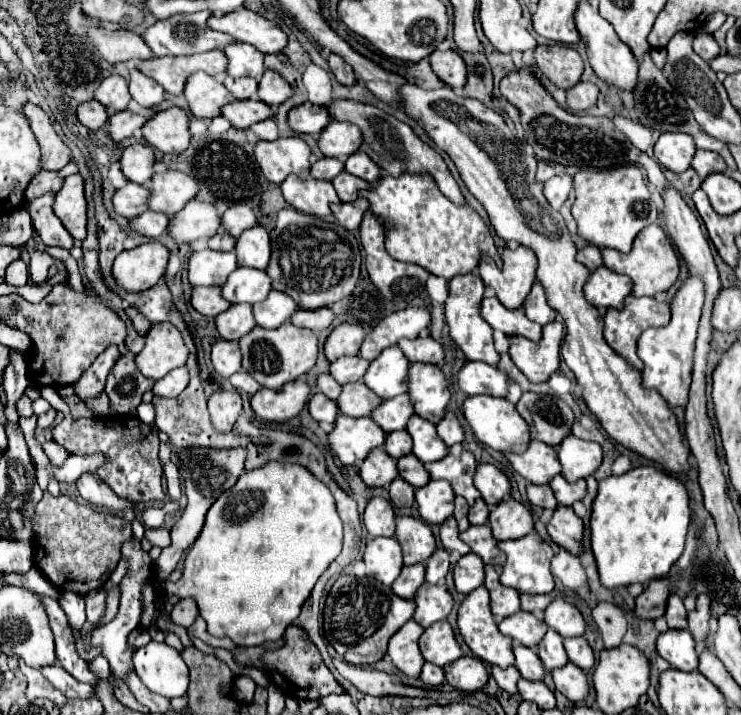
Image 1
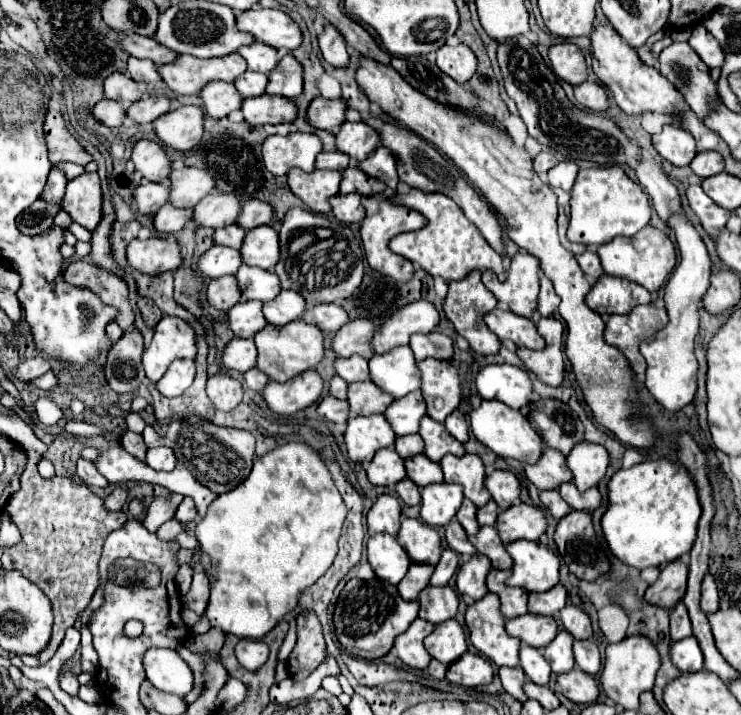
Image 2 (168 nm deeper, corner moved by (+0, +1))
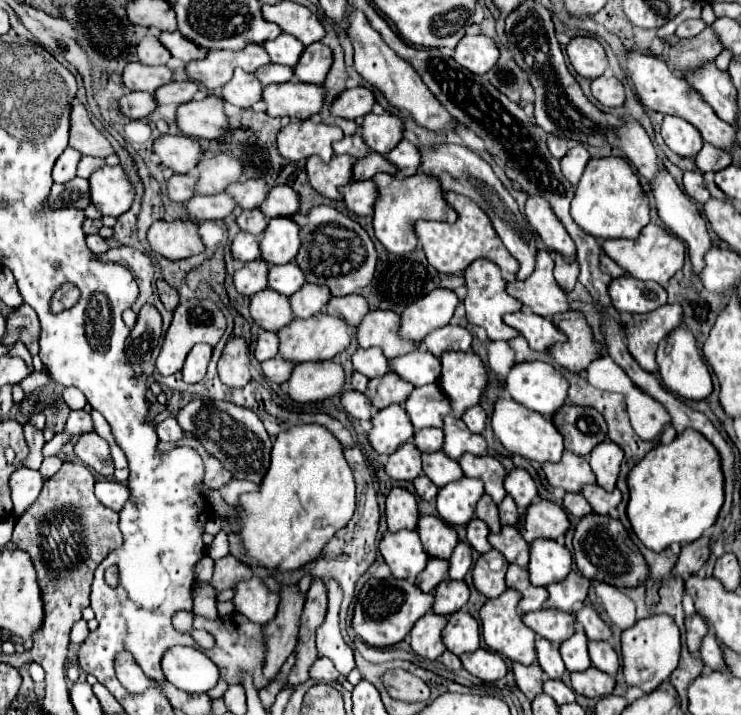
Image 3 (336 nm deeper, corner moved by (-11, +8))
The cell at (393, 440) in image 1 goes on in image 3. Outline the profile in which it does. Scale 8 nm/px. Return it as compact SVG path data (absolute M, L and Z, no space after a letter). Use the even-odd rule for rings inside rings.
M441 429L415 431L413 443L415 443L415 447L419 447L419 451L425 451L425 453L439 451L441 445L443 445L443 431Z

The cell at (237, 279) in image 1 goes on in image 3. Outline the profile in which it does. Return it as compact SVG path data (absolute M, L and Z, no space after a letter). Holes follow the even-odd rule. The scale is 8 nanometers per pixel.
M291 261L285 265L273 265L269 269L267 275L267 283L273 291L281 293L281 295L293 295L303 283L305 283L305 275L303 271Z

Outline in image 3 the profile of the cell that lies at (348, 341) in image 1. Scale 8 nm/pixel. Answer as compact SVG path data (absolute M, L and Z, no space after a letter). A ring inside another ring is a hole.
M369 311L357 327L357 341L363 349L381 347L387 359L405 355L419 347L419 343L407 343L397 335L399 315L393 311Z

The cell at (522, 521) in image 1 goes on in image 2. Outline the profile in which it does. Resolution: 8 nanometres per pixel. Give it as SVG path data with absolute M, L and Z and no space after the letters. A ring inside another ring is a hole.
M516 504L508 510L504 510L498 516L496 528L500 532L500 538L504 544L516 542L516 540L538 540L546 528L546 516L540 508L534 508L530 504Z

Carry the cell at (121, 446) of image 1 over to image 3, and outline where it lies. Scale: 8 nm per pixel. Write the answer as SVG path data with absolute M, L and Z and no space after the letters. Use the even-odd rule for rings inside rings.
M99 481L95 483L95 495L103 505L111 507L113 511L121 511L131 493L119 481Z

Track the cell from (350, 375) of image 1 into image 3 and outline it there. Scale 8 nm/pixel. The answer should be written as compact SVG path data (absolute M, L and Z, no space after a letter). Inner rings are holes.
M371 347L371 349L357 349L351 357L355 371L363 373L365 377L373 379L379 375L385 375L389 371L389 363L387 357L383 355L383 351L379 347Z

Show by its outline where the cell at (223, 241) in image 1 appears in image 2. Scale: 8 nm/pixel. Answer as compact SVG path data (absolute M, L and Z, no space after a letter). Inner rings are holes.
M230 224L230 226L218 228L216 234L214 234L214 240L216 240L216 244L224 244L224 246L230 246L230 248L240 248L242 242L244 242L244 236L246 236L246 230L242 226Z

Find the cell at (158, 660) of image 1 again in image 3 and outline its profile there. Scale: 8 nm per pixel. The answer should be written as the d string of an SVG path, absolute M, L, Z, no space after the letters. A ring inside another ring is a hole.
M175 645L161 661L163 675L177 689L187 693L207 693L219 679L217 665L201 651Z

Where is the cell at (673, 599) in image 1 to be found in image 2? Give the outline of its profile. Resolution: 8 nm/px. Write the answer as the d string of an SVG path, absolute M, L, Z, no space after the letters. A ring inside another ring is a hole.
M682 602L670 612L670 636L672 636L672 642L678 642L682 638L692 636L688 610L686 610L686 606Z

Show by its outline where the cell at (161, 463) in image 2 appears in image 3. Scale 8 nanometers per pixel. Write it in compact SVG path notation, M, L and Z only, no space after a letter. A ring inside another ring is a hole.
M167 417L165 421L159 423L159 427L157 427L157 435L159 435L161 441L169 441L169 443L173 443L173 441L179 441L179 439L183 437L183 431L181 431L181 427L177 425L175 417Z

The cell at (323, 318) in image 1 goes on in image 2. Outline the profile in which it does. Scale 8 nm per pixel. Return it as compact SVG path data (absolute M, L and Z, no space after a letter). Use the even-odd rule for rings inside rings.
M320 304L320 306L310 306L304 316L306 322L320 326L322 332L336 332L348 322L348 314L342 306L338 304Z

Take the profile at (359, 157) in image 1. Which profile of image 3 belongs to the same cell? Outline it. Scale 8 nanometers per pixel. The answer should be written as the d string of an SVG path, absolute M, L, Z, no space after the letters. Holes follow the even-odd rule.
M403 139L393 151L389 151L385 155L397 169L399 169L399 177L409 177L409 175L415 175L417 173L417 167L421 163L421 155L419 155L419 149Z

